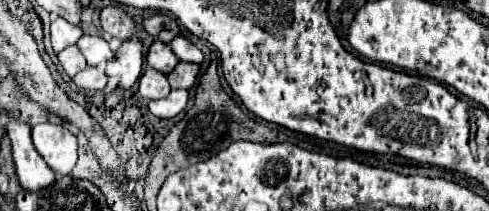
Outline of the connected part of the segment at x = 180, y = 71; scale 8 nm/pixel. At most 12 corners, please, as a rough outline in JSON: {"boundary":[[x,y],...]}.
{"boundary":[[180,62],[168,74],[172,88],[192,88],[200,64]]}

